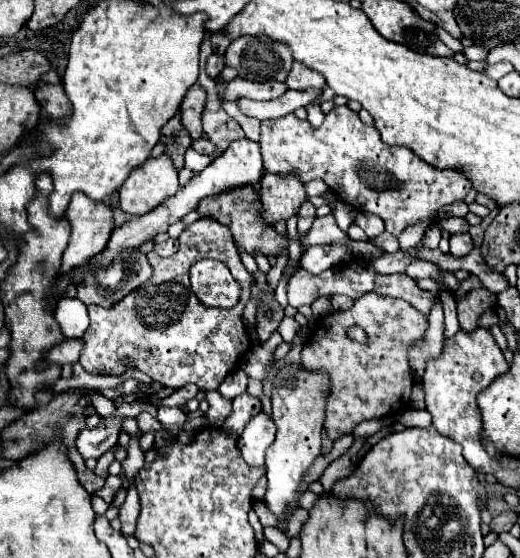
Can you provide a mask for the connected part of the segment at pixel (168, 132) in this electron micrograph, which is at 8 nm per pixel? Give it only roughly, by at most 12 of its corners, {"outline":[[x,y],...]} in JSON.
{"outline":[[176,114],[162,128],[162,144],[174,166],[184,168],[192,138]]}

